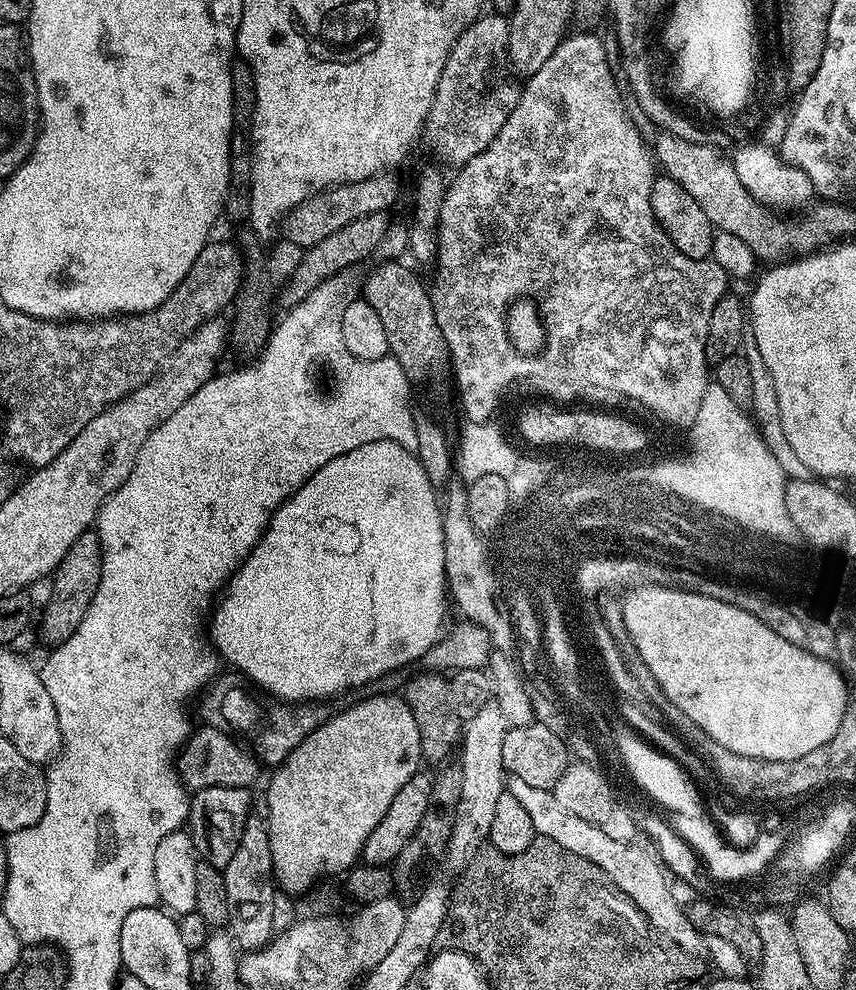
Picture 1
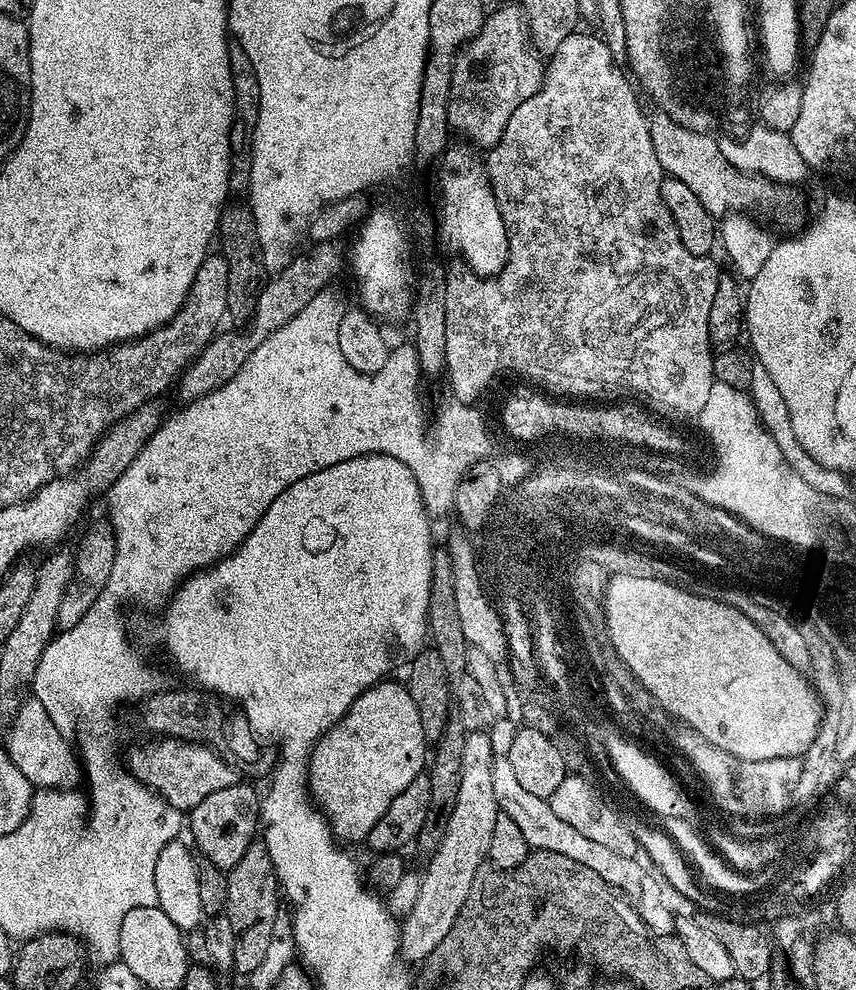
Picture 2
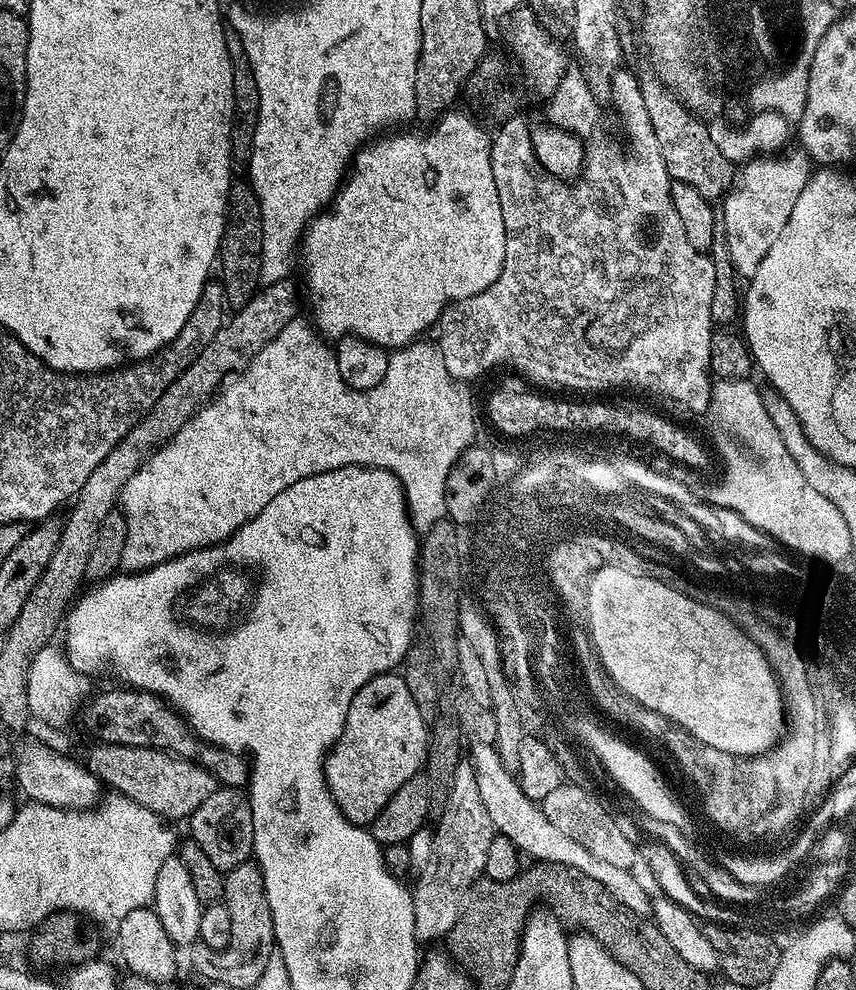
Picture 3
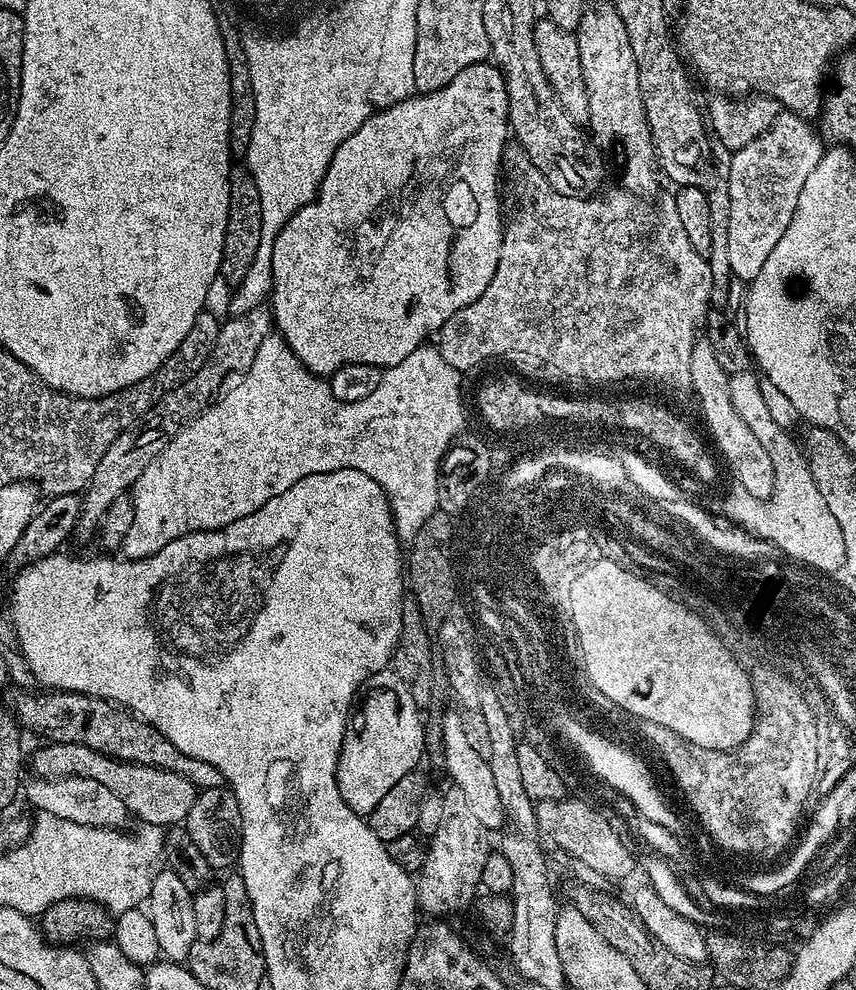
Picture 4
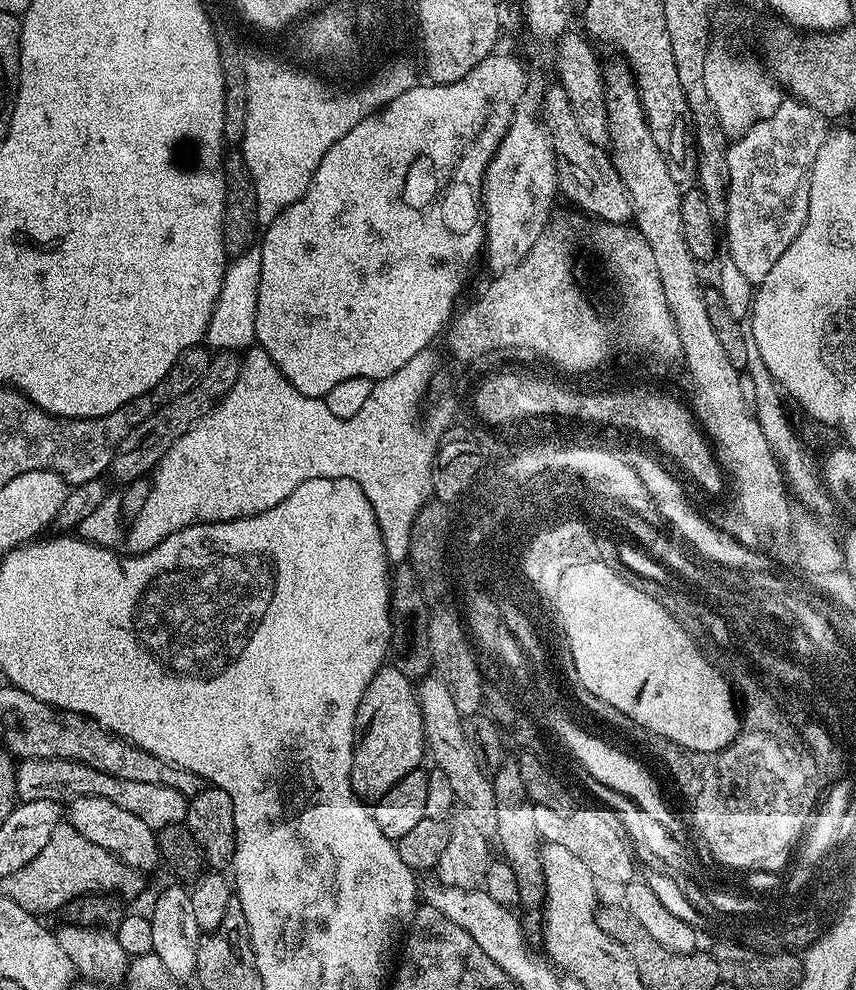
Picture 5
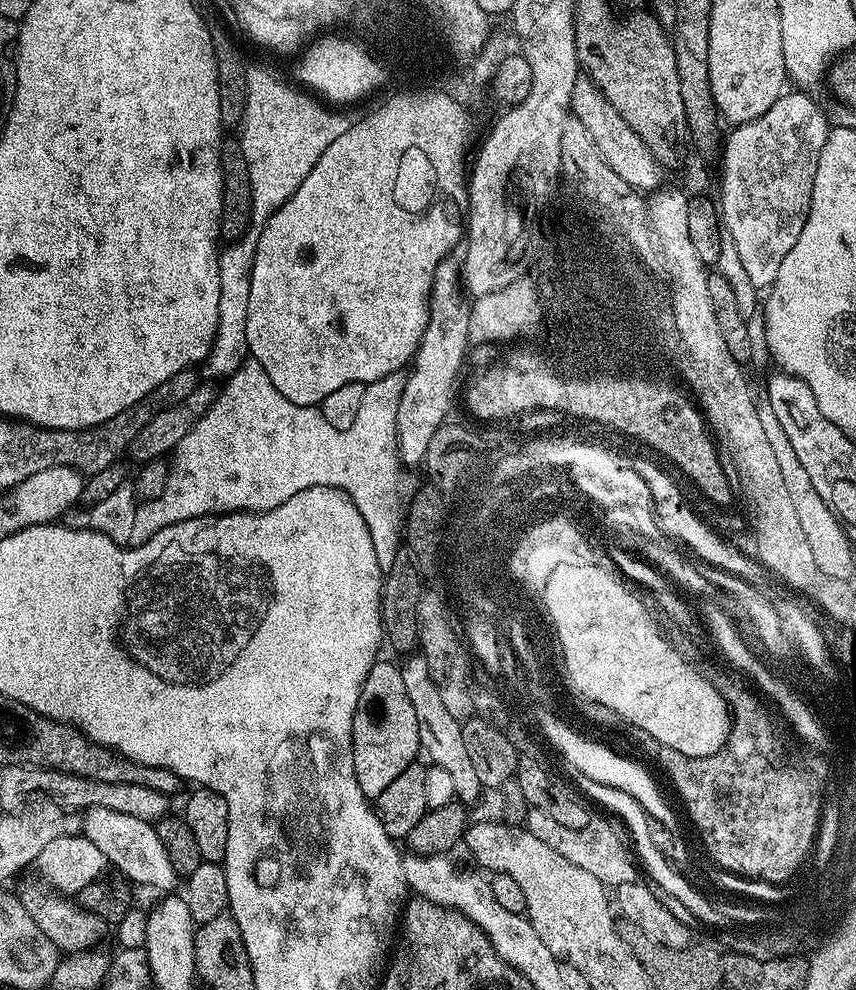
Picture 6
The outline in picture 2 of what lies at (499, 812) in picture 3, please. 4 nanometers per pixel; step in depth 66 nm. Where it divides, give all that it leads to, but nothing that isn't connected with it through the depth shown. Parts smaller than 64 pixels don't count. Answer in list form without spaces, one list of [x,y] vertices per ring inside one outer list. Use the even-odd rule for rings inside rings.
[[[501,758],[492,761],[492,781],[497,809],[503,815],[514,818],[514,823],[517,824],[518,830],[522,830],[522,838],[526,838],[529,849],[554,850],[558,854],[566,854],[566,858],[574,858],[574,862],[582,862],[582,866],[590,866],[590,870],[594,870],[598,878],[602,878],[609,886],[626,897],[632,909],[639,914],[649,930],[660,936],[673,935],[674,915],[672,916],[671,906],[664,901],[665,885],[643,859],[636,856],[623,856],[618,854],[618,850],[610,850],[609,847],[602,846],[602,842],[594,842],[586,838],[586,834],[578,834],[574,826],[562,822],[562,818],[554,814],[548,800],[538,798],[538,794],[530,794],[522,790],[518,777],[509,769],[509,764]]]

